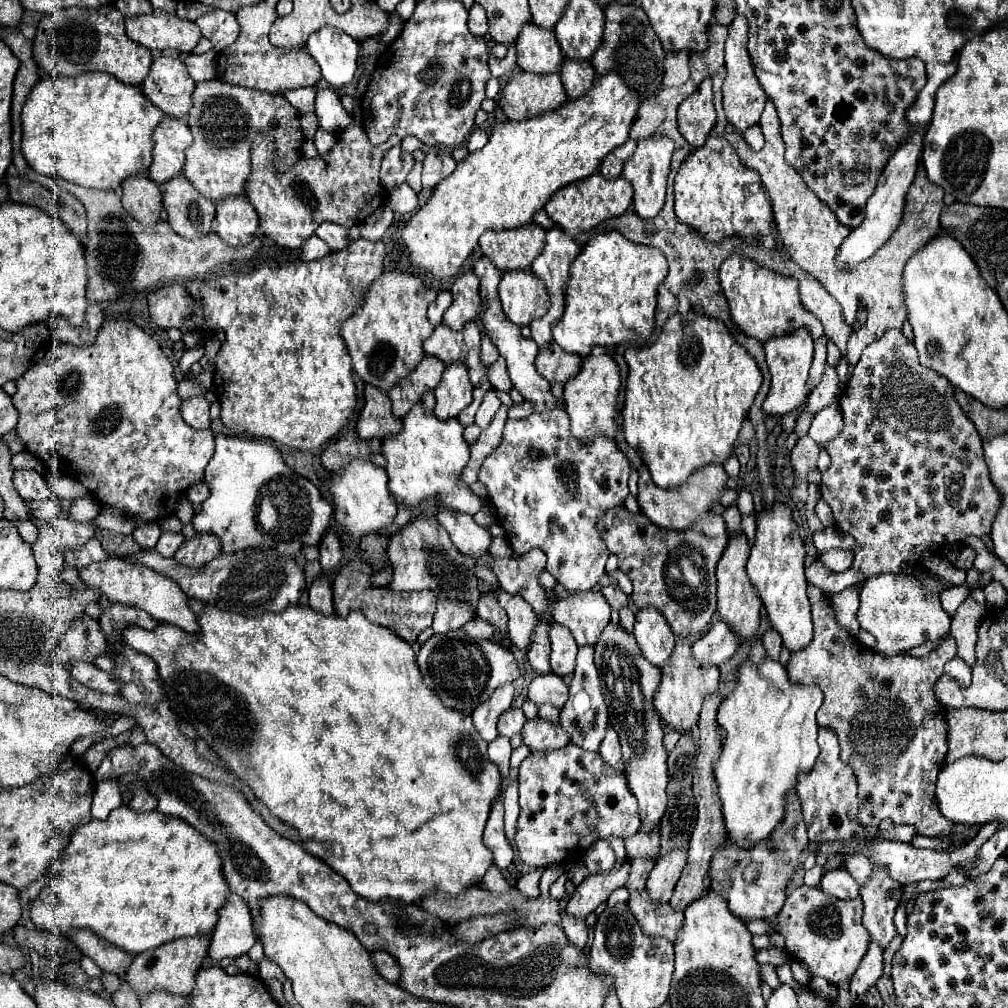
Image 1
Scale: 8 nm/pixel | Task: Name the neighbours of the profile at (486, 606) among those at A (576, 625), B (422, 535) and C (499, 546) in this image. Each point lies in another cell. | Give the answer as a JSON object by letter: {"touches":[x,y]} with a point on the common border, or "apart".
{"A":"apart","B":{"touches":[478,601]},"C":"apart"}

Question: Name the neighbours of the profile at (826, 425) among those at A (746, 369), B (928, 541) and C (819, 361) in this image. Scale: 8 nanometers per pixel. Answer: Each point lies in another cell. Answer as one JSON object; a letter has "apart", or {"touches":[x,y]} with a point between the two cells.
{"A":"apart","B":{"touches":[841,429]},"C":"apart"}

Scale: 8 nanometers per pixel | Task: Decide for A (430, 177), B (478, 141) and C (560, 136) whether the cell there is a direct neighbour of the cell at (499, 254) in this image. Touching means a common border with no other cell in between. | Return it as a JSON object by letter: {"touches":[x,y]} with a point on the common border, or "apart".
{"A":"apart","B":"apart","C":{"touches":[501,230]}}

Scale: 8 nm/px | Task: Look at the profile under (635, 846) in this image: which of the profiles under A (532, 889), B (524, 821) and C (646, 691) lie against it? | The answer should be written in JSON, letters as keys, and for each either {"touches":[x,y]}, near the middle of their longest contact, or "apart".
{"A":"apart","B":{"touches":[631,835]},"C":{"touches":[648,831]}}

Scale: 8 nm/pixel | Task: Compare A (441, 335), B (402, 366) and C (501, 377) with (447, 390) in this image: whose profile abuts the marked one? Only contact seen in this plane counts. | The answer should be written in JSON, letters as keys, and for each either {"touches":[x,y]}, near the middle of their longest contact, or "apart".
{"A":{"touches":[466,371]},"B":"apart","C":"apart"}

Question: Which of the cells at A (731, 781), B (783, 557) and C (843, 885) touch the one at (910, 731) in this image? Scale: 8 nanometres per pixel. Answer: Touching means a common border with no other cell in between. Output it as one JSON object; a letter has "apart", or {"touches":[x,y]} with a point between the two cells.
{"A":{"touches":[808,685]},"B":{"touches":[811,620]},"C":"apart"}

